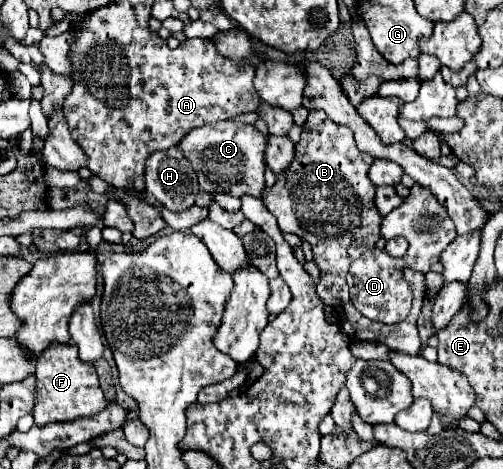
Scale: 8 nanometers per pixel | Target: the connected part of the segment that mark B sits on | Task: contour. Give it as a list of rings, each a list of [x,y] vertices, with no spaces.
[[[310,110],[302,138],[296,146],[294,164],[290,164],[290,170],[282,172],[282,178],[278,178],[278,184],[274,188],[266,188],[264,204],[276,216],[278,228],[282,228],[282,232],[292,232],[312,246],[316,258],[314,262],[320,268],[320,282],[316,286],[318,298],[340,314],[338,324],[346,336],[354,336],[360,342],[380,342],[396,352],[418,354],[420,338],[416,320],[426,296],[422,274],[404,268],[410,274],[408,278],[412,278],[410,284],[414,292],[414,304],[408,318],[394,326],[364,318],[350,304],[346,288],[346,274],[350,264],[366,250],[372,250],[380,240],[382,216],[374,206],[376,186],[370,184],[368,178],[368,168],[372,166],[372,162],[374,158],[370,154],[356,148],[350,128],[336,124],[322,110]]]

